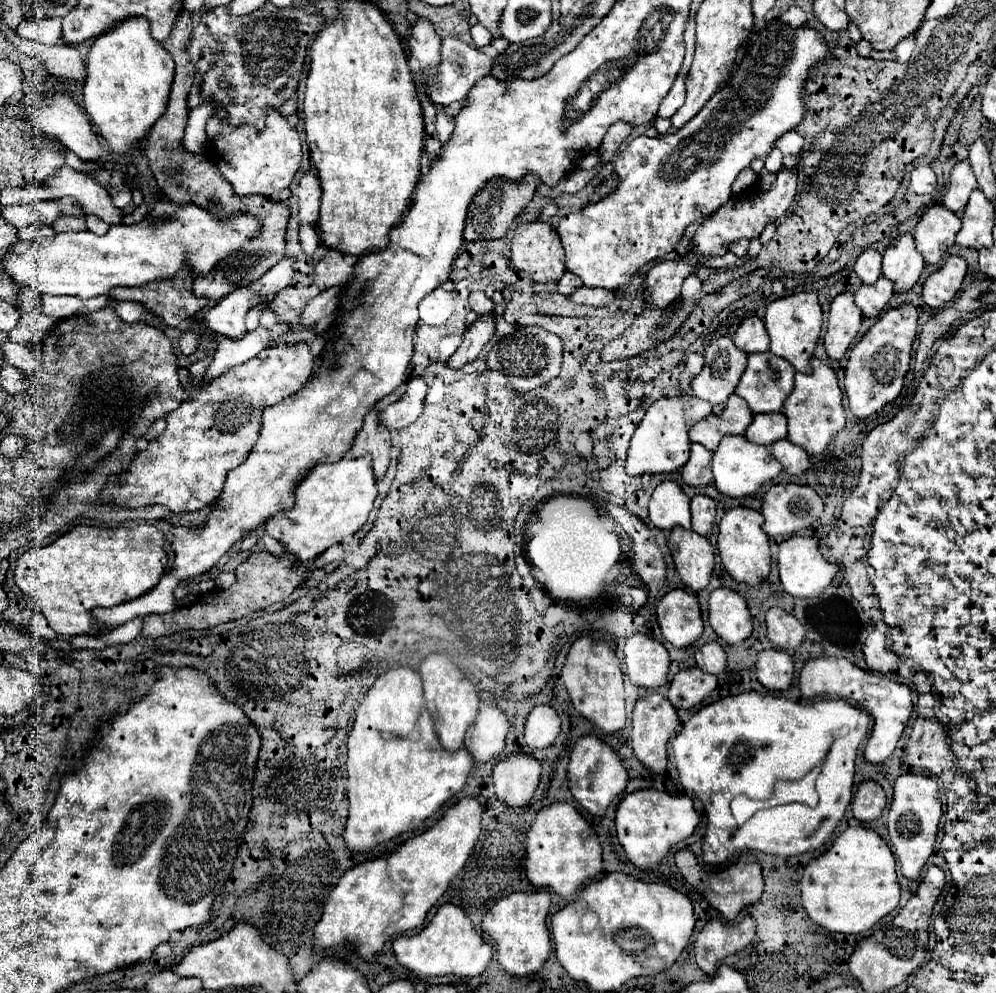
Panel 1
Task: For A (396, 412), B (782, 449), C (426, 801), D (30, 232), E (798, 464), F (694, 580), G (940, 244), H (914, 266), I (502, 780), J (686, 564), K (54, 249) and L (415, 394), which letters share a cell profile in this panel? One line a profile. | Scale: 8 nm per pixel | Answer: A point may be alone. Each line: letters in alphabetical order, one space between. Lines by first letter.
A L
B E
C
D
F J
G
H
I
K

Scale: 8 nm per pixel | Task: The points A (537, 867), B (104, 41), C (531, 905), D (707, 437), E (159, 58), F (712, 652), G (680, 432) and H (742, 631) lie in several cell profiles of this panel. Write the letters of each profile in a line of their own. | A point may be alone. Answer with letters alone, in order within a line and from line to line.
A
B E
C
D
F
G
H

